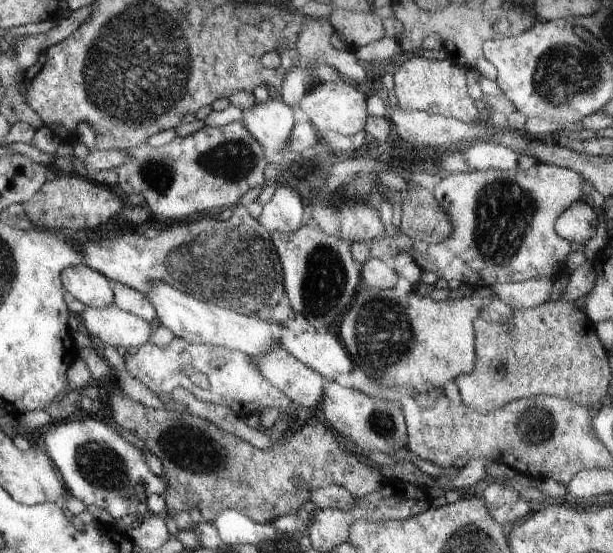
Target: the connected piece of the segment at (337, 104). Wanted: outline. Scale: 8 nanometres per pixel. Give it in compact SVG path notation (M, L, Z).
M321 81L313 89L305 91L305 95L297 107L307 115L307 121L317 129L319 139L323 139L325 133L339 133L339 135L351 137L351 135L363 133L363 125L369 115L365 109L367 107L365 101L367 99L365 99L363 91L359 91L357 87L353 87L347 81L325 81L325 83Z

